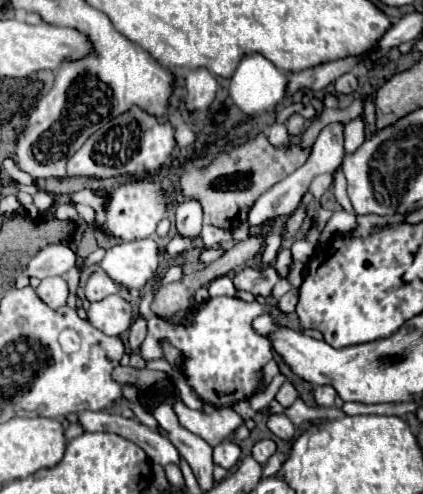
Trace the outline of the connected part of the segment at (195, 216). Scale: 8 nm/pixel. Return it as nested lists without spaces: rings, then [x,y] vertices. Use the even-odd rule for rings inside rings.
[[[184,200],[176,208],[176,228],[184,236],[198,236],[202,228],[202,204],[198,200]]]

